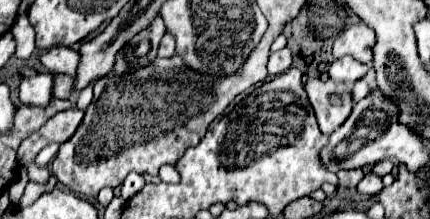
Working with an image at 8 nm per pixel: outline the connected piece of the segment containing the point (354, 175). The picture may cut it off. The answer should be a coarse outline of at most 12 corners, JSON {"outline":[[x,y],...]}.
{"outline":[[361,168],[341,170],[339,184],[355,188],[363,178]]}

